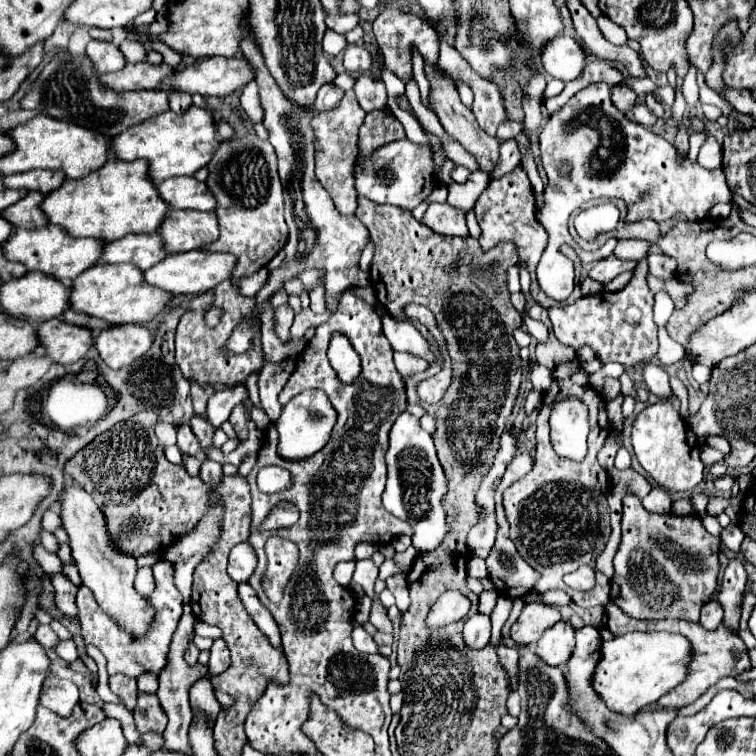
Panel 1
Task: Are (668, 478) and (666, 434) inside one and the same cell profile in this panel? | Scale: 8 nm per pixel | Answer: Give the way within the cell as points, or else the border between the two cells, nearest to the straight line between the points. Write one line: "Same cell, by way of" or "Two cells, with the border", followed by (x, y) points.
Same cell, by way of (664, 455)

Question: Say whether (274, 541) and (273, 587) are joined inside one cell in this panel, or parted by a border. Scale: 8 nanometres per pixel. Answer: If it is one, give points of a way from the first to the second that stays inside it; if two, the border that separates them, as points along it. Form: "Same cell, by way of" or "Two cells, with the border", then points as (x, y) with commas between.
Same cell, by way of (287, 570)

